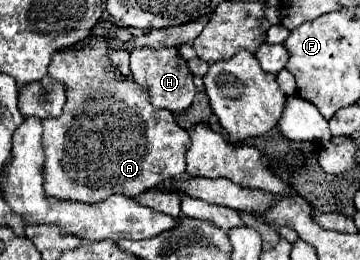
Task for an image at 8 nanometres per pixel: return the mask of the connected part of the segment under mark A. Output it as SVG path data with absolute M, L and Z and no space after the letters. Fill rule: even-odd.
M93 39L93 45L83 49L65 49L51 57L49 75L67 87L67 103L61 117L43 121L43 149L45 149L45 195L49 201L79 201L99 203L109 195L121 193L137 197L185 171L185 151L189 147L189 133L177 125L173 115L165 109L155 109L145 89L135 81L119 81L107 57L107 43Z

